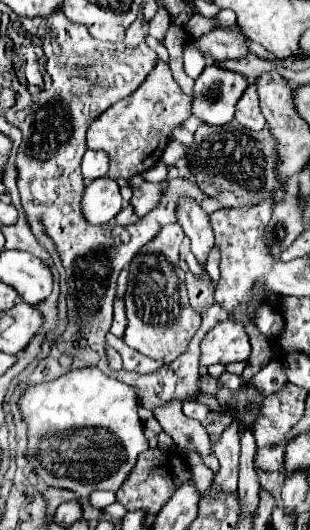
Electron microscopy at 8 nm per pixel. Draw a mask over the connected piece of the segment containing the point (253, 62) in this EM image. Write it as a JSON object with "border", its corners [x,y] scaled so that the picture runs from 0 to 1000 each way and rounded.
{"border":[[[813,100],[768,109],[700,119],[710,126],[768,136],[794,145],[826,147],[842,138],[890,130],[884,117],[848,113]]]}

